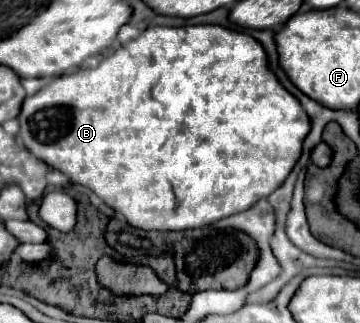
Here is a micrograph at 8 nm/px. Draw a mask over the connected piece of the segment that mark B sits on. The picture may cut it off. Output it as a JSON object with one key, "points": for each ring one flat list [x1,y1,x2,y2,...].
{"points":[[187,25,187,27,151,27,137,39,117,49,111,57,103,59,99,67,77,71,73,75,61,75,51,85,43,87,33,97,23,101,23,113,19,117,21,131,19,143,25,145,35,157,65,173,73,183,95,191,119,217,123,215,131,227,145,231,187,231,213,225,215,221,249,209,259,199,267,199,293,171,301,153,303,141,311,131,311,119,307,117,301,103,285,91,269,69,267,53,263,45,247,33,227,29,221,25]]}

